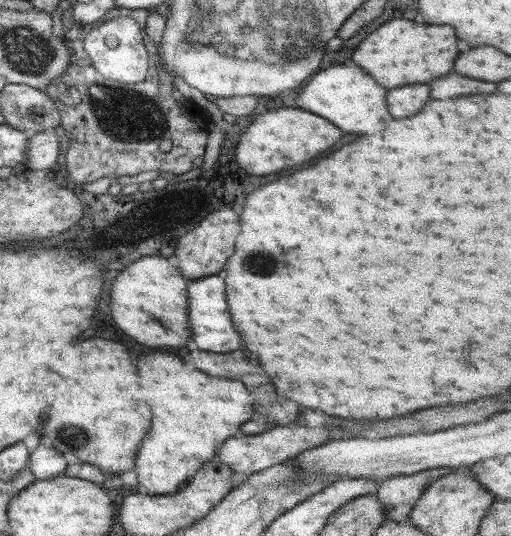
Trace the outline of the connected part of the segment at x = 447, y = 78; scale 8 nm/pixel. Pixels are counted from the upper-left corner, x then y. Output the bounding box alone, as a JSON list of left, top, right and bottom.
[429,73,495,99]

